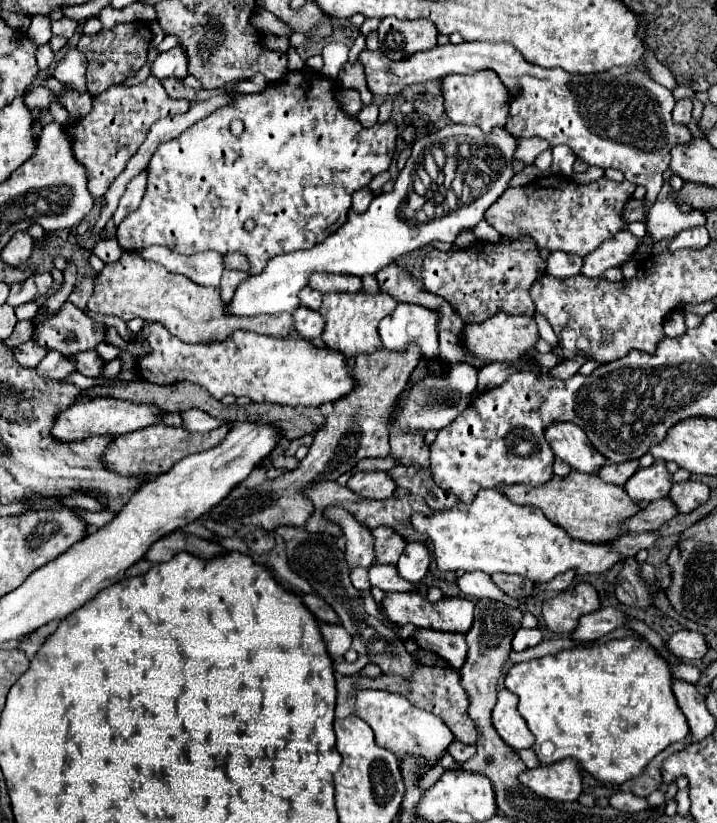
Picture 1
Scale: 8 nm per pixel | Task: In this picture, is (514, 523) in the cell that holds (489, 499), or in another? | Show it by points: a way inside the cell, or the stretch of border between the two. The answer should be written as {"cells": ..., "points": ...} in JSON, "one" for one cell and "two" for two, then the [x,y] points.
{"cells":"one","points":[[511,525]]}

